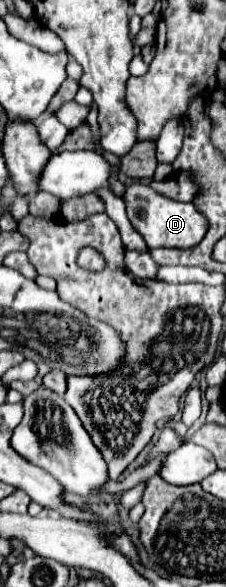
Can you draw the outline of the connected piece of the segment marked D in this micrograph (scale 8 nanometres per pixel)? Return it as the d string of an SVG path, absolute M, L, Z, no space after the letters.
M140 182L130 184L126 188L124 202L126 202L126 212L132 228L146 240L148 248L188 248L198 244L206 234L208 222L192 204L170 200L154 192L146 184Z

